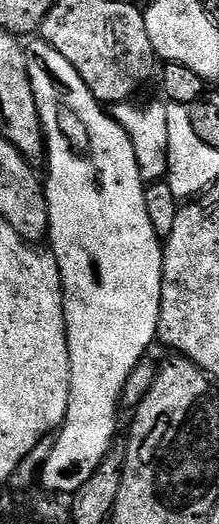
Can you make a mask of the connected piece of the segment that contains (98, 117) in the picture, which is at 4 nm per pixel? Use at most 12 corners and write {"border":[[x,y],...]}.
{"border":[[51,45],[25,47],[71,385],[39,483],[115,445],[150,354],[162,240],[135,145]]}

